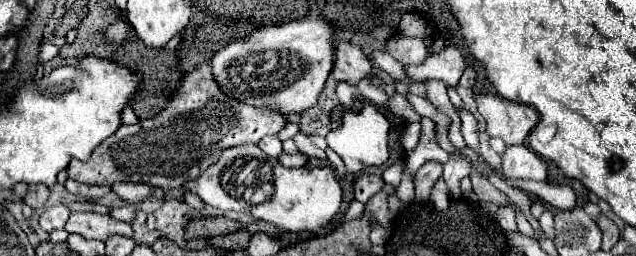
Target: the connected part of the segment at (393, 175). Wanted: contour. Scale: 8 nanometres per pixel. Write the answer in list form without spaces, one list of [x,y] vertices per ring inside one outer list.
[[[397,162],[397,164],[389,166],[389,168],[383,172],[383,180],[385,180],[387,184],[399,186],[399,182],[401,182],[401,172],[403,172],[403,166],[401,166],[401,162]]]

